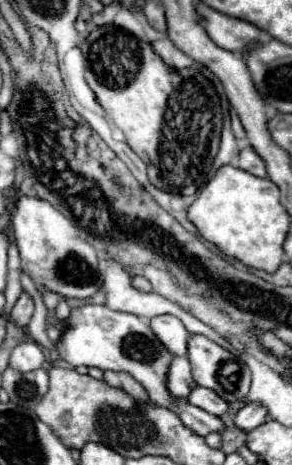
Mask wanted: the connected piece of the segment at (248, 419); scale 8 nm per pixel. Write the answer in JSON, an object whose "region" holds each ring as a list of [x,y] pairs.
{"region":[[[249,403],[237,411],[233,423],[235,423],[235,427],[239,427],[241,431],[247,433],[247,431],[259,427],[261,423],[265,423],[265,419],[267,419],[267,411],[259,403]]]}

